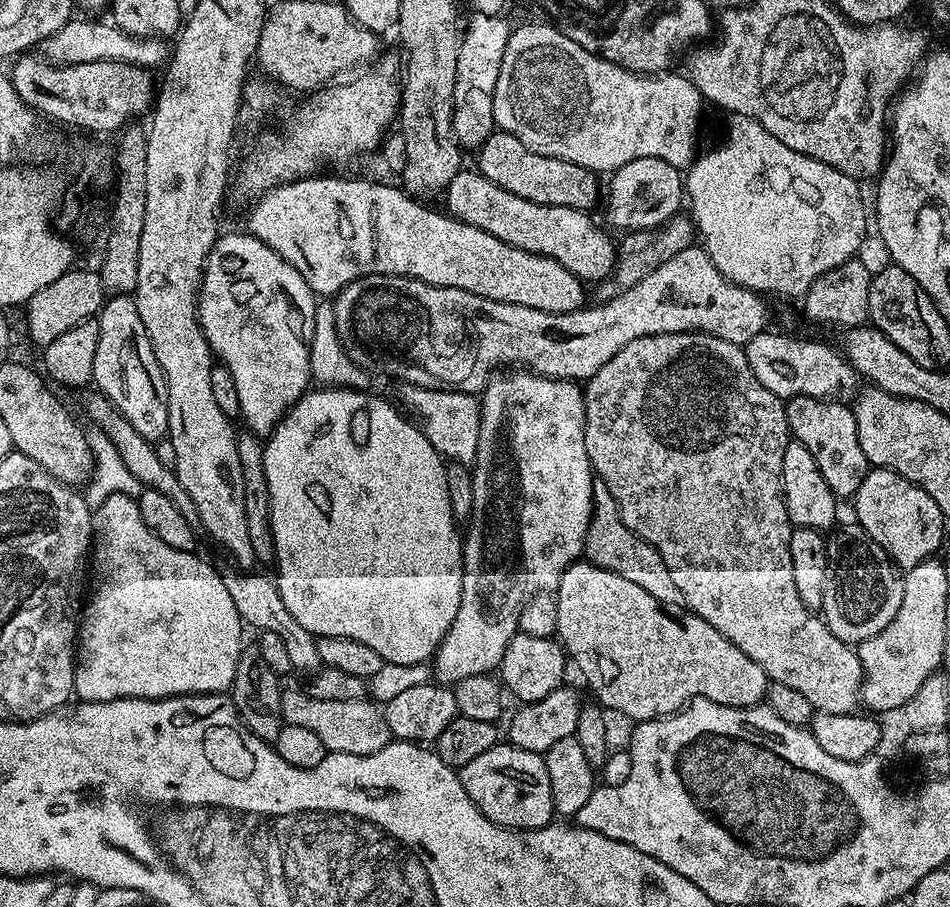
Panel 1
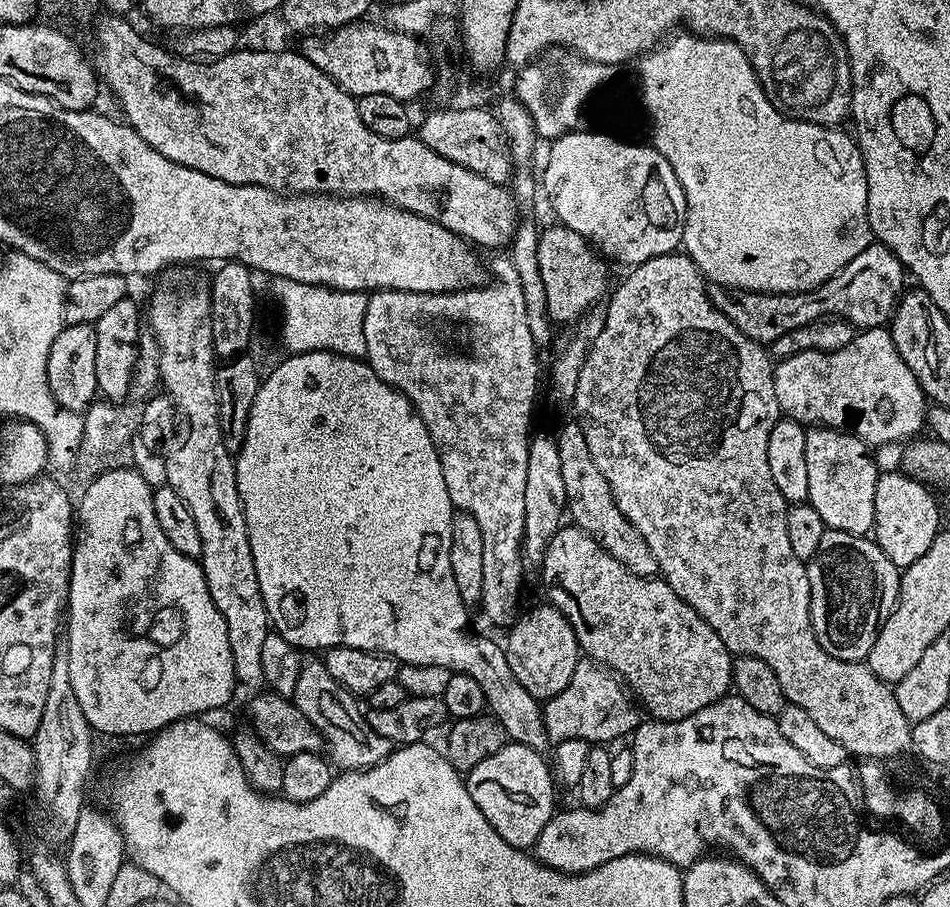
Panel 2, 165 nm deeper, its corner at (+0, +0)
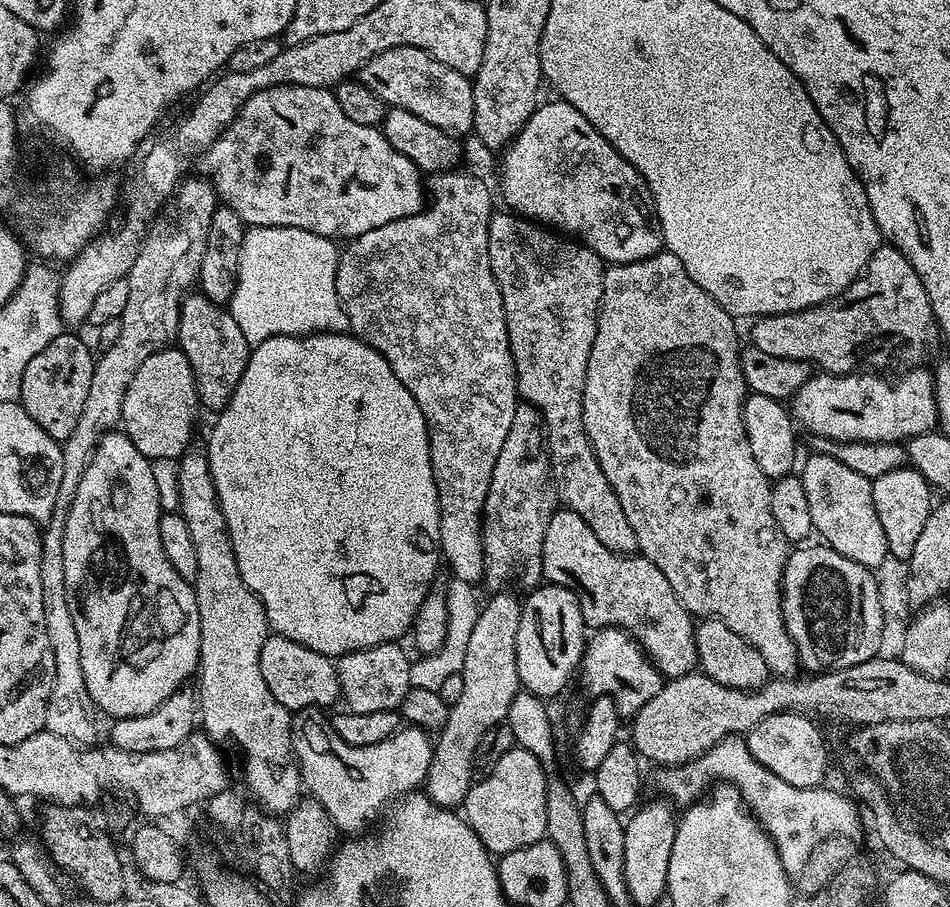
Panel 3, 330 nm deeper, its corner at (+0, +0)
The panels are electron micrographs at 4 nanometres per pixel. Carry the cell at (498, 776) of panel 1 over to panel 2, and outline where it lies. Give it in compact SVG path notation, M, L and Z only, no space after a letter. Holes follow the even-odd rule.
M509 742L502 750L498 750L498 754L490 754L490 758L478 762L478 766L466 773L466 783L470 798L474 798L474 806L482 810L486 822L490 822L490 826L494 826L494 830L498 830L498 834L515 848L531 849L538 834L542 834L542 826L550 822L558 808L556 788L552 785L554 772L549 761L545 757L544 761L540 754L530 746Z

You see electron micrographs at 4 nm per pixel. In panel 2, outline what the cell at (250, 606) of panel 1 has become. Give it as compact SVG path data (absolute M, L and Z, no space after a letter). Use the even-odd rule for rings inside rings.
M301 659L298 686L294 686L294 694L290 699L298 706L298 710L302 710L302 714L306 714L306 718L319 732L327 759L337 769L372 768L394 750L390 738L382 738L382 734L374 734L374 730L370 730L365 709L360 709L361 701L346 691L341 684L334 682L330 670L326 670L323 659Z

